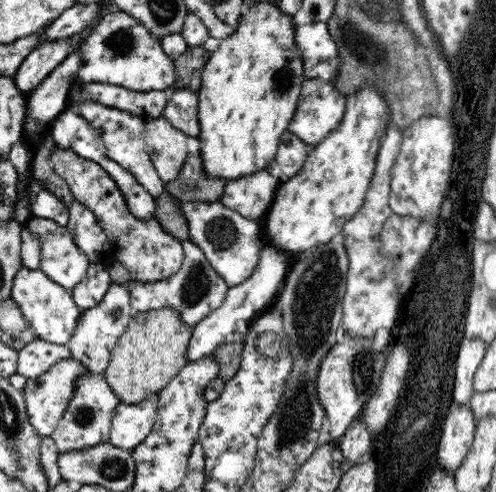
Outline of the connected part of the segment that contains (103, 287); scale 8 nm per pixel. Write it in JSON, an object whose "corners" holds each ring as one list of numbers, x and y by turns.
{"corners":[[89,264,83,280,70,290,74,303,80,309,94,308,113,284,108,267,104,264]]}

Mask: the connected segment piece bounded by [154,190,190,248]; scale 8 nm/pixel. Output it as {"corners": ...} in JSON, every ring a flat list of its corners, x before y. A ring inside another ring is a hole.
{"corners":[[166,190,156,197,154,201,156,202,154,204,154,217,160,222,164,232,178,238,184,248,184,240,189,239,190,229,188,220,182,211,181,205,183,203]]}

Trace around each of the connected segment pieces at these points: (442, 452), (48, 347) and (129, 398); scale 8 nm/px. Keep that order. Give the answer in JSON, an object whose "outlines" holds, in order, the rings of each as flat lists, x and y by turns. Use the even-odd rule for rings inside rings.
{"outlines":[[[452,402,442,424,442,438,438,448,440,458,437,458,437,467,454,472,464,462,474,440,476,424,469,403,460,405]],[[39,337,18,352,17,372,27,379,38,378,59,361,72,359,68,345,57,345]],[[172,307,135,313,103,373,120,403,136,404,148,395,158,393,187,365,192,330,193,326,184,323,180,312]]]}

